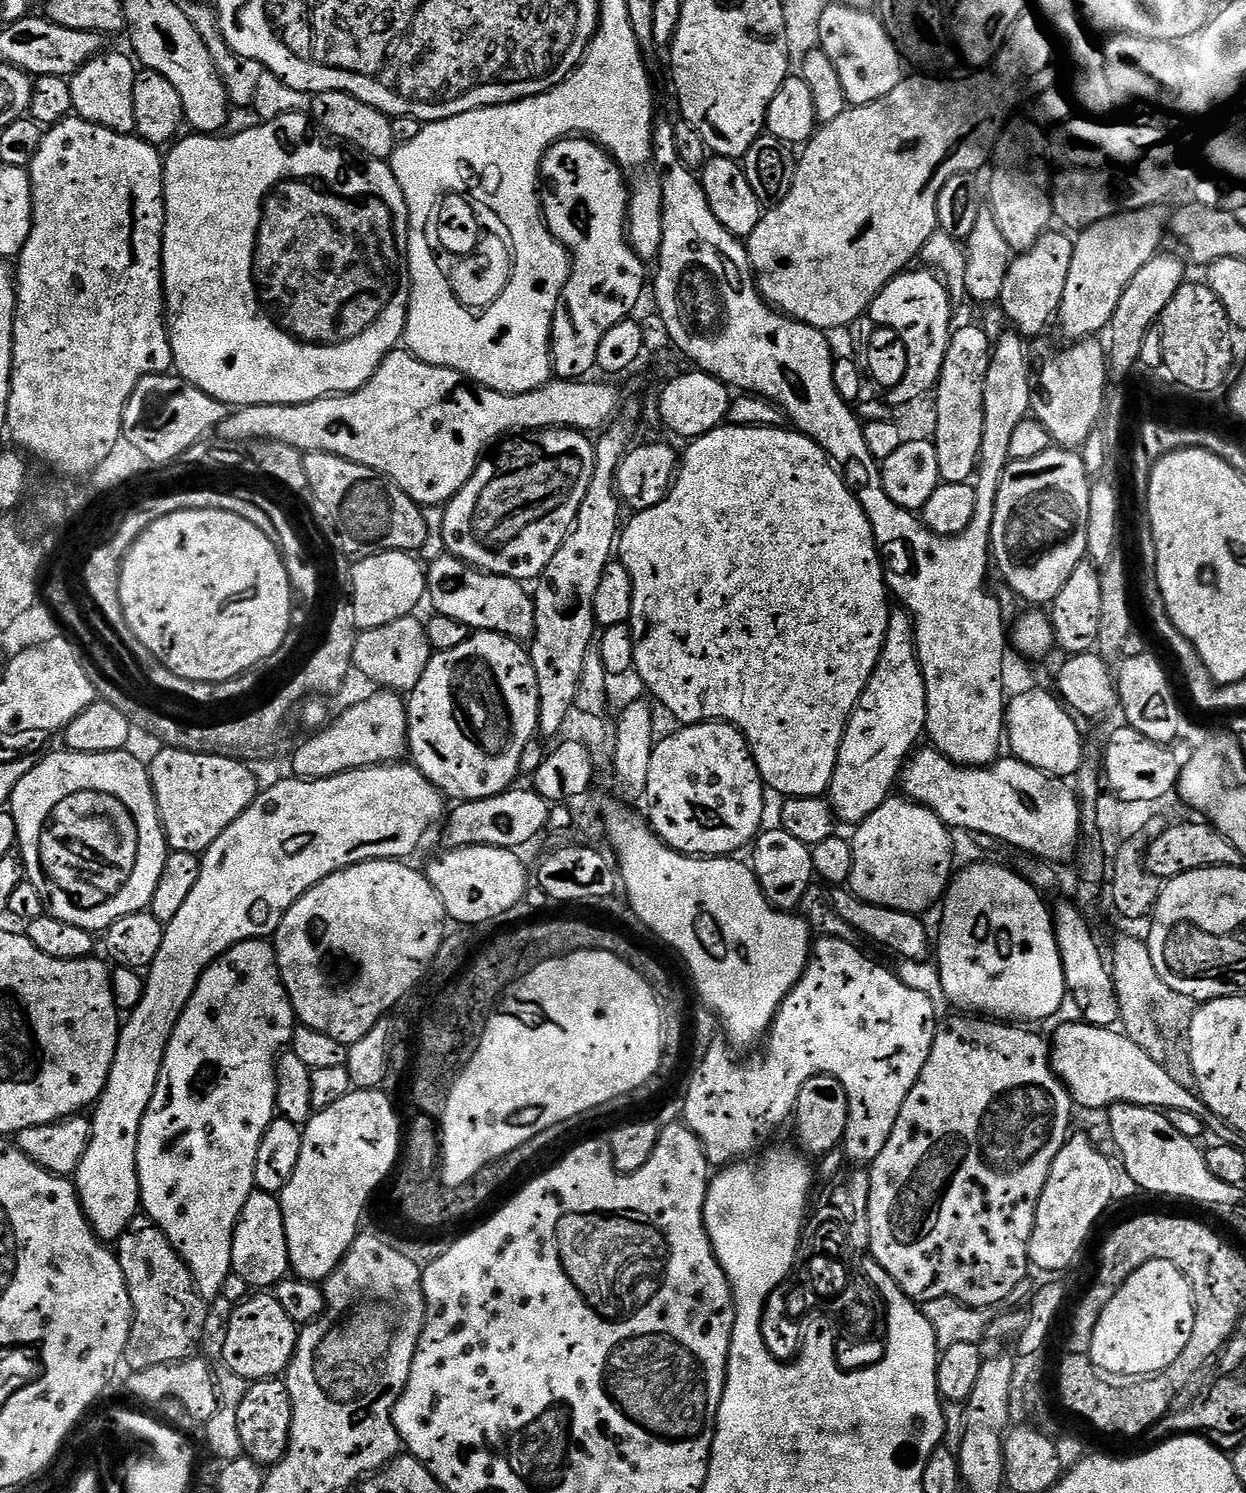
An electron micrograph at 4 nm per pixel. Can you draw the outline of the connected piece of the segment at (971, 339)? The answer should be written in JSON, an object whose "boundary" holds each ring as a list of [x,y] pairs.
{"boundary":[[[976,326],[957,327],[949,337],[943,366],[934,389],[936,432],[932,439],[938,459],[941,481],[945,484],[969,483],[980,457],[982,429],[985,422],[984,403],[986,373],[989,370],[992,340]]]}

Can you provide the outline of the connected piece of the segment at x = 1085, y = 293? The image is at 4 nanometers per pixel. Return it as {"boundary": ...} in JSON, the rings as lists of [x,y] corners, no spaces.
{"boundary":[[[1157,206],[1145,209],[1143,212],[1133,215],[1131,218],[1120,218],[1115,222],[1094,224],[1091,228],[1081,231],[1078,239],[1072,245],[1072,257],[1070,258],[1070,274],[1066,278],[1066,294],[1062,294],[1060,311],[1058,313],[1058,325],[1064,331],[1068,342],[1084,342],[1107,329],[1108,324],[1114,318],[1114,310],[1118,310],[1118,302],[1122,302],[1122,294],[1126,294],[1126,286],[1134,282],[1134,276],[1150,262],[1152,257],[1161,251],[1160,243],[1166,236],[1166,216],[1164,220],[1163,207]]]}

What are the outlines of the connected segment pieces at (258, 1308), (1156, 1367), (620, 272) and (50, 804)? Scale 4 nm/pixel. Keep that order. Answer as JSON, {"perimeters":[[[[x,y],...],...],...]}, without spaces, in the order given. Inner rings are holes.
{"perimeters":[[[[252,1294],[242,1304],[231,1309],[232,1317],[228,1320],[228,1329],[224,1332],[224,1364],[227,1371],[240,1375],[247,1382],[280,1378],[287,1373],[288,1363],[296,1353],[298,1325],[282,1310],[282,1306],[272,1294]]],[[[1155,1260],[1146,1262],[1137,1272],[1130,1274],[1130,1278],[1110,1298],[1106,1310],[1098,1318],[1098,1326],[1094,1326],[1094,1338],[1087,1355],[1102,1370],[1106,1370],[1115,1376],[1155,1376],[1157,1372],[1166,1370],[1170,1362],[1186,1350],[1186,1342],[1190,1342],[1190,1334],[1194,1334],[1194,1318],[1196,1307],[1192,1301],[1190,1282],[1170,1262]]],[[[569,138],[559,140],[557,144],[553,144],[548,152],[542,158],[540,163],[540,180],[542,187],[538,192],[538,199],[542,209],[542,217],[547,225],[548,232],[557,240],[562,247],[568,251],[570,257],[570,271],[568,280],[565,282],[564,289],[559,296],[559,303],[556,305],[556,313],[552,316],[552,342],[550,351],[552,353],[552,371],[559,379],[579,381],[588,371],[596,368],[596,355],[598,354],[598,342],[602,342],[602,338],[606,334],[606,330],[614,330],[614,326],[618,326],[623,320],[629,319],[633,315],[632,311],[636,308],[636,303],[640,300],[640,295],[646,292],[646,280],[644,284],[644,268],[645,261],[637,256],[632,249],[629,237],[626,235],[626,221],[628,219],[628,202],[630,199],[629,185],[624,185],[625,173],[619,164],[604,151],[598,144],[592,143],[587,138]]],[[[59,750],[52,752],[48,757],[40,758],[37,764],[21,781],[14,786],[10,801],[10,811],[16,823],[16,838],[18,841],[18,855],[24,866],[24,874],[27,883],[38,890],[42,898],[47,915],[52,916],[58,910],[54,910],[54,904],[68,904],[68,892],[60,886],[50,888],[46,884],[46,878],[50,874],[44,866],[42,858],[42,842],[52,822],[48,822],[50,814],[58,810],[60,804],[66,800],[80,796],[80,794],[98,794],[102,798],[114,800],[122,812],[128,816],[134,828],[134,840],[136,840],[136,864],[132,864],[128,876],[124,882],[102,902],[82,908],[82,916],[66,916],[61,918],[70,926],[76,926],[93,934],[107,932],[110,925],[118,922],[118,918],[126,918],[126,914],[143,912],[151,905],[154,898],[154,890],[158,890],[158,878],[162,878],[162,866],[166,866],[166,858],[170,851],[168,840],[164,837],[164,827],[160,824],[160,815],[156,805],[156,795],[152,789],[150,768],[132,753],[132,750],[119,752],[107,752],[106,754],[82,754],[81,752],[69,752]],[[30,834],[38,834],[36,838],[30,838]],[[116,896],[116,902],[112,900]]]]}

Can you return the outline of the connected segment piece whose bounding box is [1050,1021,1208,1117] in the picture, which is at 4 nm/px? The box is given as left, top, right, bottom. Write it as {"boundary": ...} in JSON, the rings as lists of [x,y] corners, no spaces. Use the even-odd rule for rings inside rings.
{"boundary":[[[1083,1021],[1059,1025],[1050,1040],[1052,1068],[1067,1086],[1077,1107],[1107,1109],[1113,1104],[1140,1105],[1167,1112],[1170,1109],[1205,1117],[1204,1101],[1193,1091],[1181,1087],[1145,1050],[1117,1029],[1087,1024]]]}

